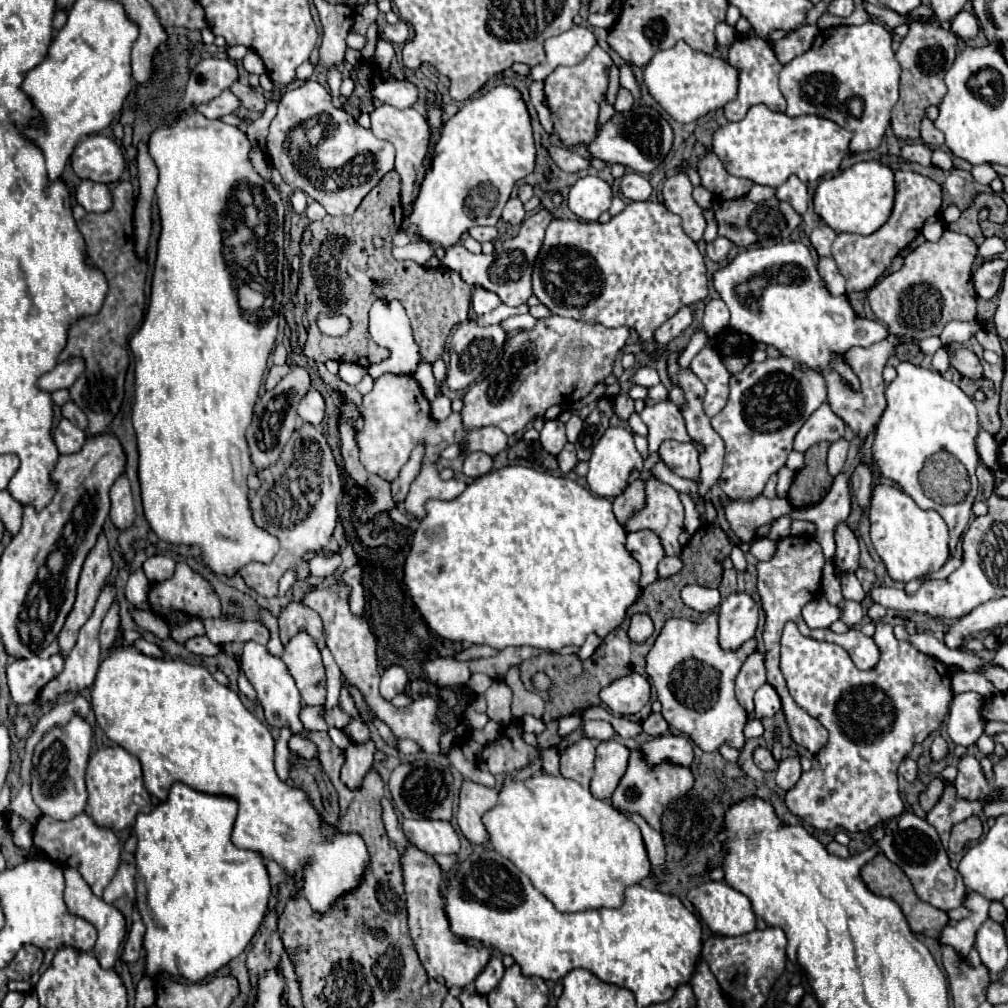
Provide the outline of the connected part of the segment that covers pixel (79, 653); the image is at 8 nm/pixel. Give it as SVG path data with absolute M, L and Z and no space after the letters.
M106 583L106 587L102 589L98 601L96 601L96 607L94 607L92 617L90 617L90 619L86 621L86 625L80 629L78 643L76 643L76 647L72 649L72 653L68 655L64 669L62 669L54 679L50 679L50 683L46 683L46 687L42 687L40 697L38 697L42 705L46 705L46 703L54 703L54 701L56 701L60 695L64 695L64 693L80 693L82 689L86 689L86 687L92 685L92 681L94 681L94 677L96 677L96 671L98 671L100 655L102 655L102 649L100 649L100 643L98 643L100 623L102 623L106 611L110 609L114 597L116 597L116 587L114 587L114 583Z

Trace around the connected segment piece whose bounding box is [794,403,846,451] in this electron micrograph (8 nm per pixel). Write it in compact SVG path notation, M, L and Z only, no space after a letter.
M822 403L798 431L798 435L794 439L794 449L806 451L808 447L812 447L818 441L834 443L840 437L844 437L844 433L846 433L846 425L842 423L842 419L838 415L834 415L834 411L830 409L828 403Z

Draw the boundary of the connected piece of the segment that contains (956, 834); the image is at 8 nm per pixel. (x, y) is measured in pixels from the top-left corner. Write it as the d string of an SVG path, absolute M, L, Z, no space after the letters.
M974 817L974 823L958 823L954 825L954 831L950 835L950 851L952 853L960 853L964 849L964 843L966 841L974 841L974 839L980 839L982 835L982 825L980 825L980 819Z

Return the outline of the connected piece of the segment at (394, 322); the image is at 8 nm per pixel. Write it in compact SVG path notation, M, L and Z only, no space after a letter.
M380 299L374 301L374 305L370 309L370 335L378 345L384 345L390 351L388 359L384 359L382 363L370 365L368 373L374 379L380 377L382 373L414 373L416 371L418 363L422 361L420 347L414 341L414 335L410 329L410 319L406 317L406 311L398 301L388 301L388 303L380 301Z

